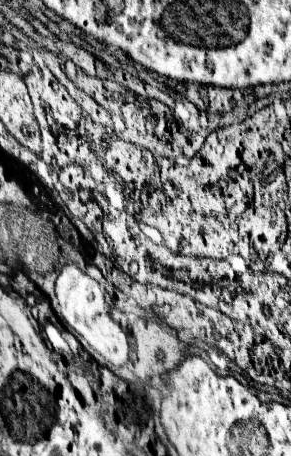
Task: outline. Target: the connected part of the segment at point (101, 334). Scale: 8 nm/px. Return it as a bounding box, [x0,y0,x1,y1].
[55,263,127,367]

